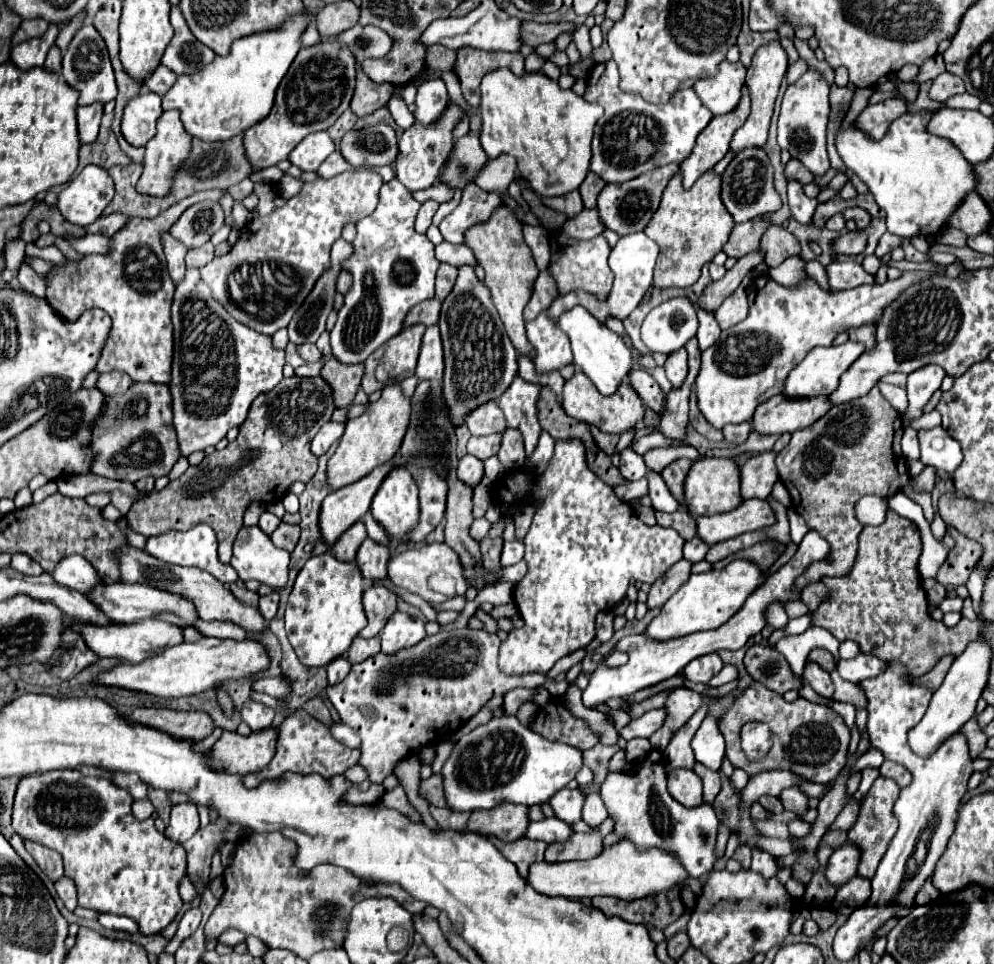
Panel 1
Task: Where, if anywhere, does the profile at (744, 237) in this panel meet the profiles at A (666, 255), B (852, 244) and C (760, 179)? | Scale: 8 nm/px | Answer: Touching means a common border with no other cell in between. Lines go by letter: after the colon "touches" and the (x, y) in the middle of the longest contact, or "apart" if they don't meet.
A: touches (728, 237)
B: apart
C: touches (750, 220)

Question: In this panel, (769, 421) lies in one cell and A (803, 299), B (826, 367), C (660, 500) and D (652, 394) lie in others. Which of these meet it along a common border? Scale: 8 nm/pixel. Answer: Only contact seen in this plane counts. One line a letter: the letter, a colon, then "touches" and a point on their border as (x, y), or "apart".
A: touches (763, 402)
B: touches (805, 396)
C: apart
D: apart

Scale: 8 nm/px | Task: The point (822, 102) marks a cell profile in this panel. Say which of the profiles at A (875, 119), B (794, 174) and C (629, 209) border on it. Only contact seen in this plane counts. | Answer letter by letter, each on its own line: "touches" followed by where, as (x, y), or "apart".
A: apart
B: touches (803, 166)
C: apart

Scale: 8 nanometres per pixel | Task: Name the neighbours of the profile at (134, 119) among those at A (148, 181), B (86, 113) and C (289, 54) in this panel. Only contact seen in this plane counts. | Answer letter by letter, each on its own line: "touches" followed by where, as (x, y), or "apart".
A: touches (156, 129)
B: apart
C: touches (161, 104)

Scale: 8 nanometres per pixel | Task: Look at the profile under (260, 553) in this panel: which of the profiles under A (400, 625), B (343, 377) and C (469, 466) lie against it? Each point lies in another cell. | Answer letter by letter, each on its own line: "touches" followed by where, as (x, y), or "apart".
A: apart
B: touches (233, 544)
C: apart

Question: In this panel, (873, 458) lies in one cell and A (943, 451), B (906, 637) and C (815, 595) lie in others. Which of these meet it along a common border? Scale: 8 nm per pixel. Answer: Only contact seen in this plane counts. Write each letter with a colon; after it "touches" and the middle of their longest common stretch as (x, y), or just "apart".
A: touches (933, 467)
B: touches (853, 562)
C: touches (812, 581)

